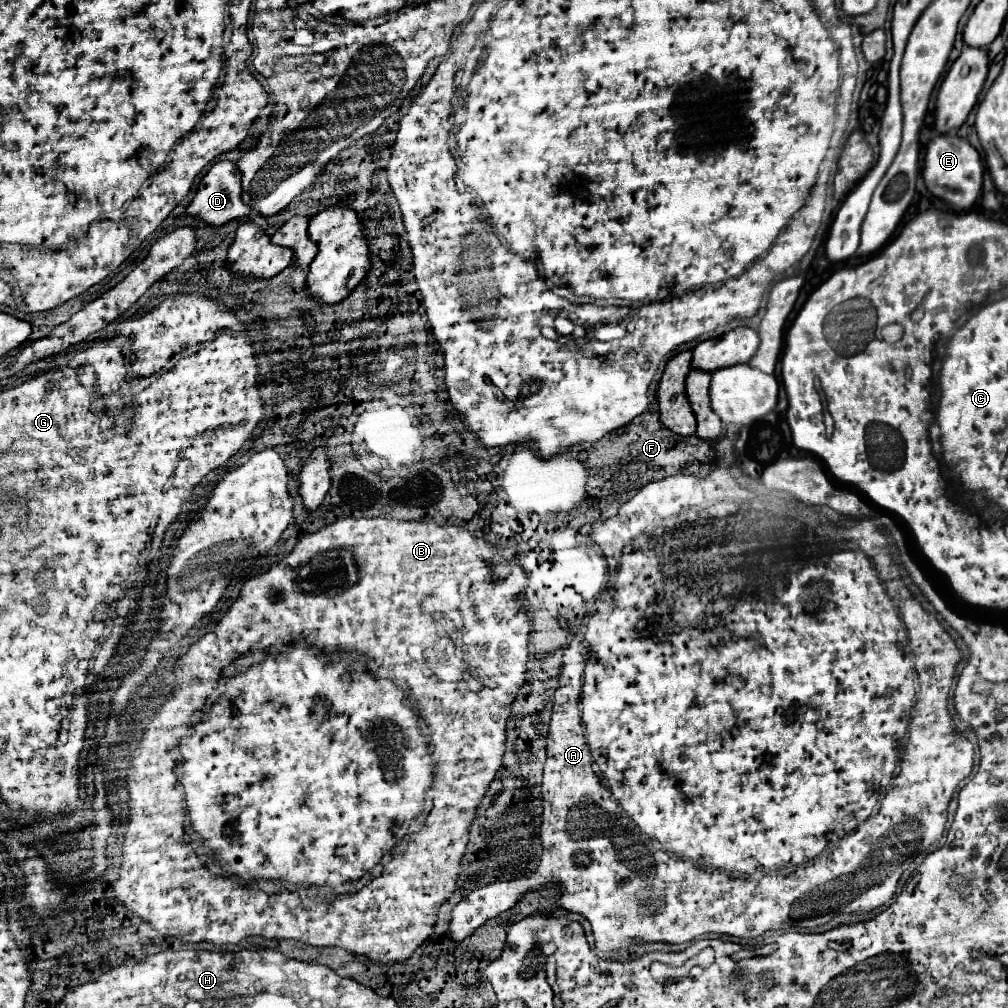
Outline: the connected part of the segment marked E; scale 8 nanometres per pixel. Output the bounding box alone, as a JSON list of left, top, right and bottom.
[922,133,984,211]

